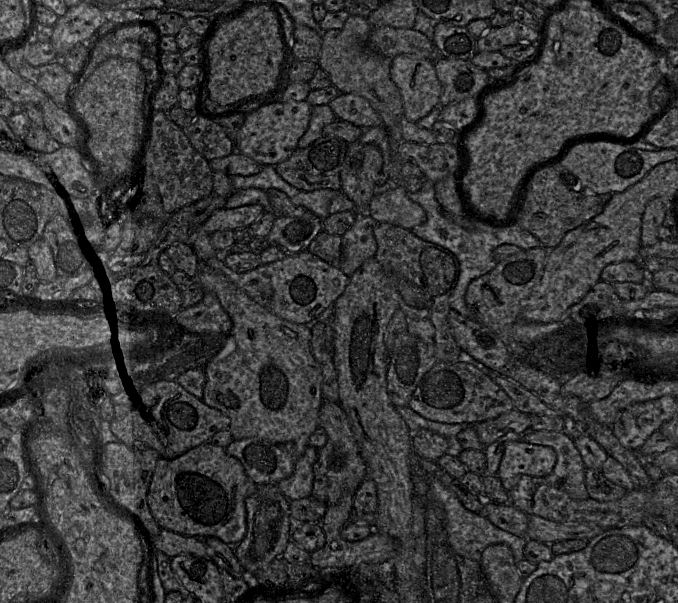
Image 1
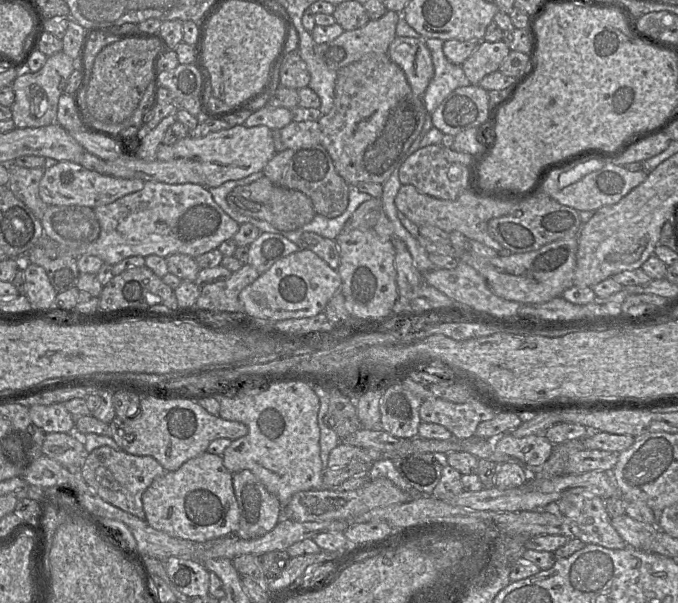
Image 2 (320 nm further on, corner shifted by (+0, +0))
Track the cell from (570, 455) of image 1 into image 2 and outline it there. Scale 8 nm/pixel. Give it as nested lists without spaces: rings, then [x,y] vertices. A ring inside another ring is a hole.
[[[593,494],[563,495],[558,501],[544,507],[544,511],[560,516],[568,526],[568,534],[580,539],[584,544],[596,544],[609,549],[624,549],[627,543],[611,524],[611,517],[605,507],[605,501]]]

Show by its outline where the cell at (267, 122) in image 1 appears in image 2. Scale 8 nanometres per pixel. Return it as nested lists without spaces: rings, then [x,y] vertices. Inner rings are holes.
[[[235,125],[225,130],[212,132],[202,138],[186,136],[174,145],[175,158],[187,158],[201,164],[204,186],[214,188],[227,181],[239,180],[263,171],[276,154],[273,131],[267,126],[246,127]]]

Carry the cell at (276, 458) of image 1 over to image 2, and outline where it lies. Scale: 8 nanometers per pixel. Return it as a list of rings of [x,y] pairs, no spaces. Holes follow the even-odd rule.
[[[250,470],[233,474],[233,488],[240,510],[238,537],[258,538],[277,525],[282,506]]]

